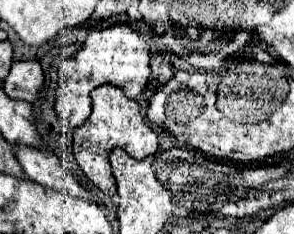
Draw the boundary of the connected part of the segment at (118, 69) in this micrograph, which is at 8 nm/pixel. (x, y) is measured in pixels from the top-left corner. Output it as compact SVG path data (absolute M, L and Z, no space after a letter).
M115 23L107 29L91 31L87 39L81 43L77 55L64 59L59 65L57 103L55 103L57 115L63 121L67 121L67 125L73 129L83 125L87 117L91 115L89 93L101 85L119 87L123 89L125 97L137 99L145 91L147 81L151 77L149 61L151 61L151 53L145 39L141 37L141 33L137 33L129 25Z

